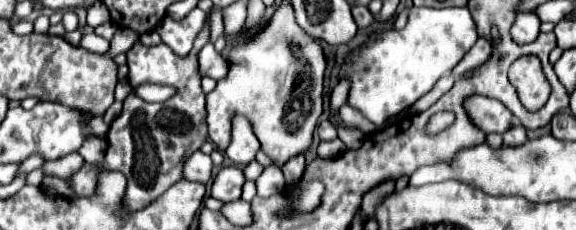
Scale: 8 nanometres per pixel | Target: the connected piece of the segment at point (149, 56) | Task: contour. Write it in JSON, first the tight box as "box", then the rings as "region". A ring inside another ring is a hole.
{"box":[69,22,209,214],"region":[[[209,22],[201,32],[201,36],[197,38],[191,54],[185,58],[173,54],[169,46],[164,43],[147,47],[137,41],[127,52],[129,84],[133,86],[133,92],[125,98],[121,116],[117,116],[117,120],[111,124],[111,130],[107,134],[109,148],[103,160],[99,164],[85,162],[73,176],[69,176],[71,188],[77,194],[77,198],[93,196],[97,192],[95,178],[99,176],[99,172],[119,170],[127,178],[127,190],[121,200],[121,210],[125,210],[125,214],[133,214],[155,202],[167,188],[171,188],[175,182],[183,178],[183,164],[207,140],[205,94],[201,90],[201,76],[197,72],[197,52],[207,42],[207,38],[209,38]],[[145,82],[175,86],[179,94],[167,102],[149,104],[135,94],[135,88]]]}

